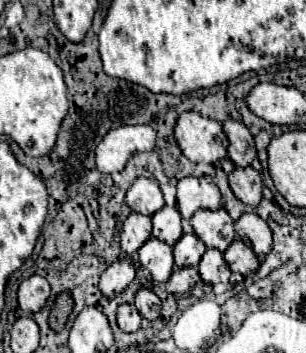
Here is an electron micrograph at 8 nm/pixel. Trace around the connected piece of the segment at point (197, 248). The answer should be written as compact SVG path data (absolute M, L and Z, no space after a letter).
M194 232L184 234L176 244L174 244L174 264L178 268L186 266L198 266L202 254L206 252L206 246L196 238Z

